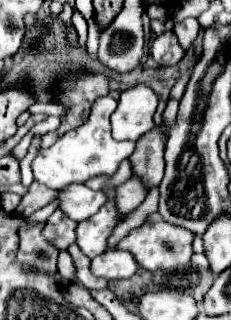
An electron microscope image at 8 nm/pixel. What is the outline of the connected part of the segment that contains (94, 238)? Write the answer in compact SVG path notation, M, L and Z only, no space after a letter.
M105 187L103 191L111 193L111 201L107 201L107 205L103 205L103 209L99 209L99 213L95 213L93 217L89 217L77 225L77 245L89 259L93 259L105 251L107 237L111 235L113 227L119 223L119 217L115 211L115 189Z

